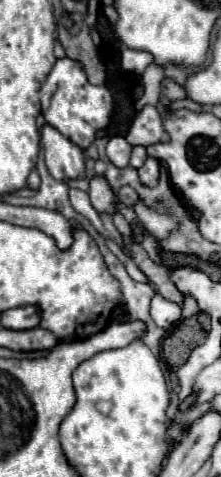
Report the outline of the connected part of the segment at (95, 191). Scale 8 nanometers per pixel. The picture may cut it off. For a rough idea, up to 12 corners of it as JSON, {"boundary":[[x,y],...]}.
{"boundary":[[105,178],[91,180],[89,196],[99,214],[115,214],[115,194]]}

